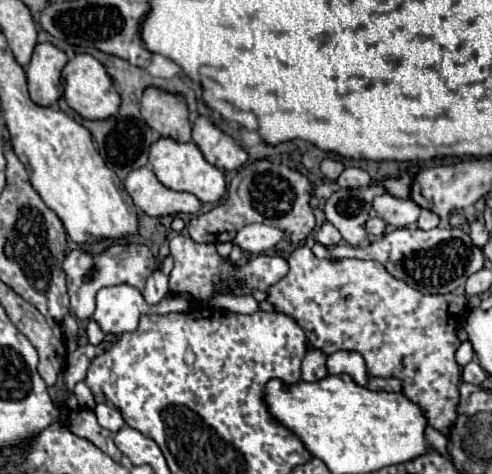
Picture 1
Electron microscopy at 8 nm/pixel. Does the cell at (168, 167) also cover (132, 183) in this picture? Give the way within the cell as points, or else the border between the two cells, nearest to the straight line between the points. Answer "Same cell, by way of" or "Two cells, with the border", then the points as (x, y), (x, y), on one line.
Two cells, with the border (149, 166), (154, 171), (156, 178), (164, 186), (176, 192), (194, 194), (202, 204)

